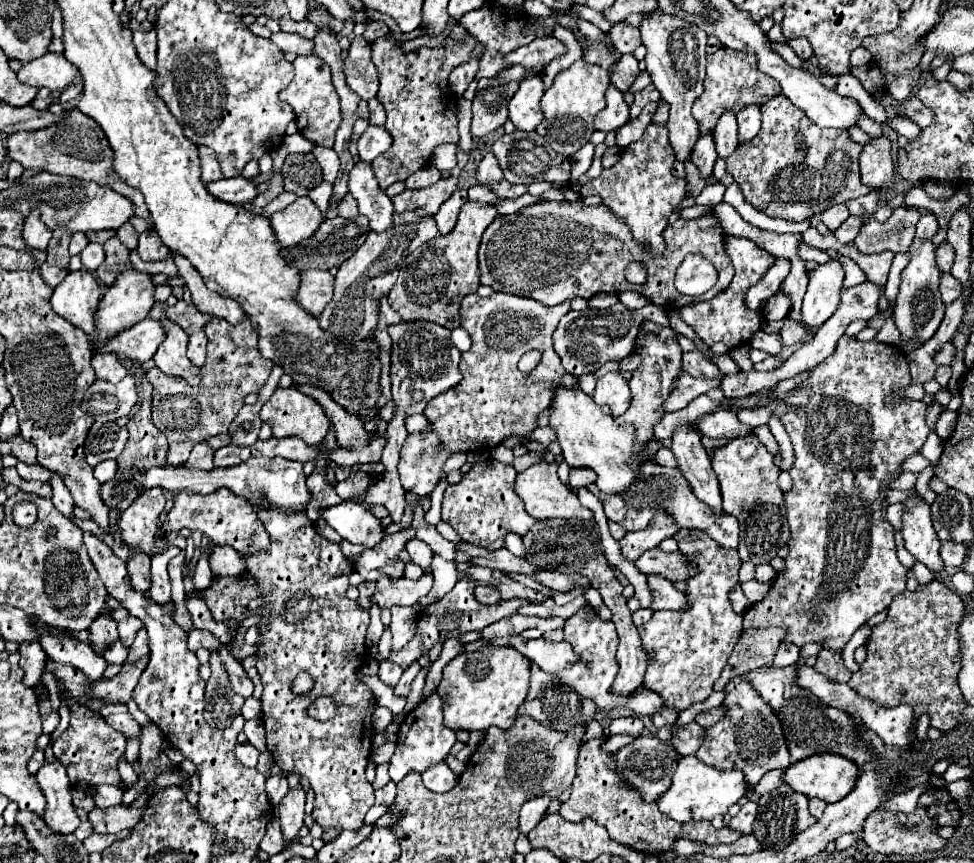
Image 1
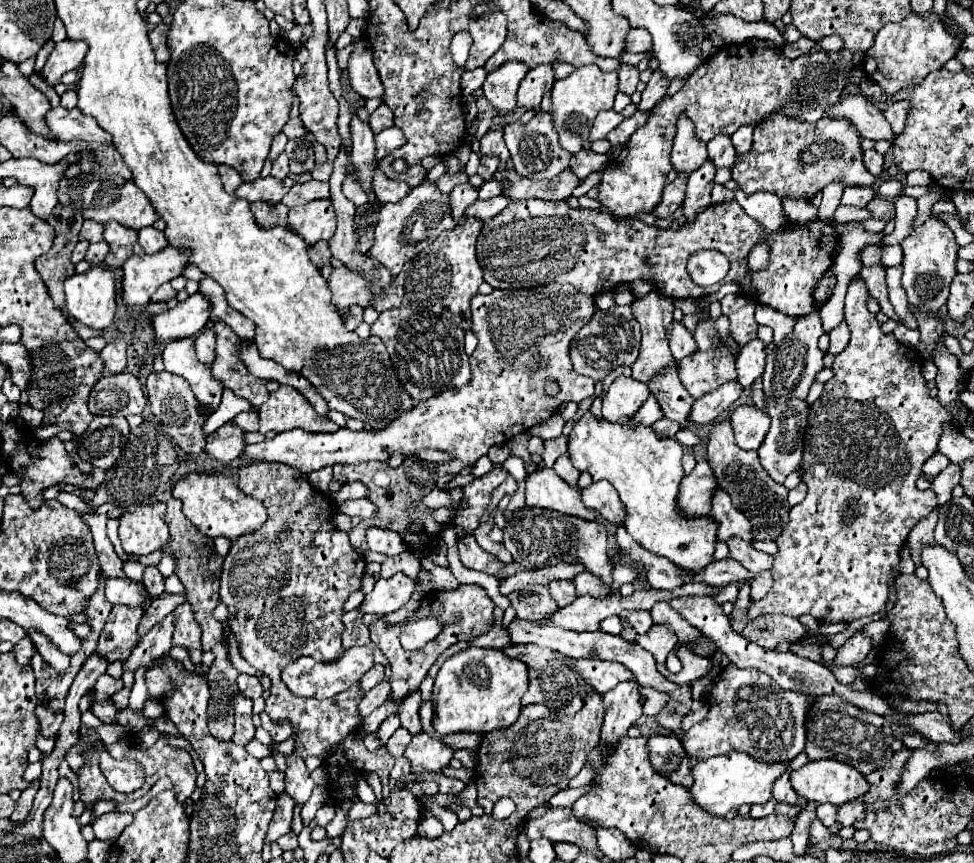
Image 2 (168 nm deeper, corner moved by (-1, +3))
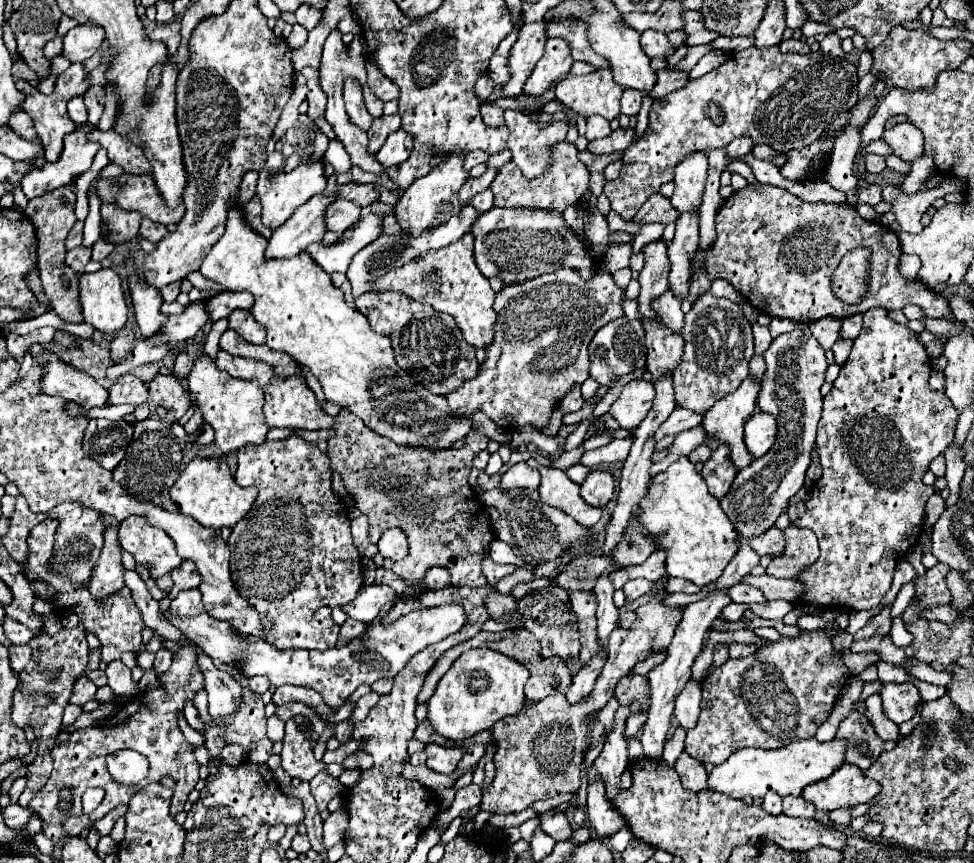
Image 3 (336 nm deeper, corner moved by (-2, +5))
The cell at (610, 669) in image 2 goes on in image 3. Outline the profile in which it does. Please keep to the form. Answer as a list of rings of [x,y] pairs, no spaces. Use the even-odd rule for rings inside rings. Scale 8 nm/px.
[[[634,676],[634,678],[622,678],[614,690],[616,700],[620,704],[640,704],[640,712],[648,712],[650,708],[650,686],[644,676]]]

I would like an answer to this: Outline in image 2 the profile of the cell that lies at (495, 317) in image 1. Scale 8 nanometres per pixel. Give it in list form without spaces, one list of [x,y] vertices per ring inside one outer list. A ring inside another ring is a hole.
[[[547,284],[537,288],[525,288],[525,290],[493,290],[491,294],[475,294],[471,298],[471,318],[473,318],[473,334],[479,338],[479,344],[475,352],[469,358],[471,364],[471,380],[467,386],[457,388],[453,392],[443,392],[439,396],[433,396],[429,400],[421,400],[417,406],[405,410],[399,414],[389,426],[381,430],[349,430],[341,428],[333,434],[313,434],[305,430],[287,430],[279,432],[271,440],[263,440],[261,444],[245,446],[241,456],[257,462],[281,462],[291,468],[297,468],[303,474],[311,474],[315,470],[321,470],[325,466],[333,464],[357,464],[357,462],[369,462],[369,460],[381,460],[387,462],[391,454],[403,454],[403,468],[407,472],[407,478],[417,482],[419,486],[433,488],[437,486],[437,480],[445,474],[459,474],[465,466],[477,462],[479,456],[487,454],[487,450],[495,444],[505,444],[513,436],[527,432],[531,426],[545,422],[555,410],[565,402],[581,402],[583,398],[593,396],[593,380],[587,376],[579,376],[571,368],[569,360],[569,342],[575,336],[575,332],[589,322],[593,316],[593,296],[581,294],[577,288],[569,284]],[[547,378],[553,378],[559,382],[559,394],[547,396],[543,390],[543,382]],[[423,448],[435,448],[441,452],[447,452],[451,460],[447,462],[429,462],[419,458],[419,450]]]

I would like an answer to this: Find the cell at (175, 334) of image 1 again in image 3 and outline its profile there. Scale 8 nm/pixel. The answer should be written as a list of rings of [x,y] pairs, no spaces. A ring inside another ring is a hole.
[[[200,356],[200,358],[196,358],[192,372],[188,374],[188,388],[190,388],[190,398],[194,404],[192,408],[198,408],[204,412],[204,420],[216,432],[214,444],[222,452],[232,452],[246,444],[266,442],[266,434],[268,434],[270,426],[266,424],[266,420],[262,416],[264,392],[262,392],[262,388],[258,388],[258,384],[232,378],[228,372],[218,370],[216,364],[208,356]]]

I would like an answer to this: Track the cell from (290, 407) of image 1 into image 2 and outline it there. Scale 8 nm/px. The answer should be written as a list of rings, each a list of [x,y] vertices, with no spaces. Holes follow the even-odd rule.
[[[279,386],[271,392],[269,400],[257,408],[259,414],[259,432],[267,434],[269,430],[285,432],[301,428],[305,432],[337,432],[339,426],[329,418],[319,416],[313,406],[291,386]]]

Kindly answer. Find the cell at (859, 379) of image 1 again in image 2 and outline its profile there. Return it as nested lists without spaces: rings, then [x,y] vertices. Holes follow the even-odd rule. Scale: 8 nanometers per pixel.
[[[857,278],[849,286],[849,292],[845,296],[845,320],[847,320],[847,326],[851,330],[851,340],[849,340],[847,348],[841,354],[835,356],[833,366],[831,366],[833,378],[825,384],[821,398],[817,398],[811,404],[811,410],[809,410],[809,422],[807,422],[807,432],[805,432],[805,450],[803,450],[803,482],[807,484],[807,496],[801,504],[791,508],[789,524],[781,532],[781,536],[777,538],[779,552],[777,552],[773,568],[771,568],[775,584],[765,598],[761,598],[759,602],[755,602],[749,608],[751,620],[757,618],[757,616],[763,616],[763,614],[785,614],[785,616],[793,616],[793,618],[799,618],[803,614],[811,614],[815,620],[819,620],[819,624],[827,626],[827,624],[837,624],[837,622],[853,622],[857,618],[873,616],[873,614],[881,612],[885,608],[887,600],[889,600],[889,588],[899,574],[899,564],[901,564],[899,550],[901,550],[903,542],[907,540],[909,530],[937,506],[935,494],[931,490],[925,490],[925,492],[917,490],[915,482],[921,476],[921,466],[923,466],[925,458],[929,458],[937,452],[941,426],[943,426],[943,422],[949,422],[949,412],[939,404],[937,398],[929,396],[929,390],[927,390],[925,380],[921,376],[921,364],[923,364],[921,354],[917,350],[907,348],[901,342],[897,342],[897,338],[893,334],[881,332],[879,322],[867,310],[867,296],[869,296],[869,292],[867,292],[865,282],[861,278]]]

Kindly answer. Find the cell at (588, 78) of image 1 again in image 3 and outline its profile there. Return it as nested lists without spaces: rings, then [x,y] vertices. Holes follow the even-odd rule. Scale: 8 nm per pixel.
[[[610,68],[596,70],[586,76],[568,74],[554,88],[556,98],[574,112],[582,114],[584,118],[598,114],[604,116],[606,120],[614,120],[622,114],[620,112],[622,92],[624,90],[614,82]]]

